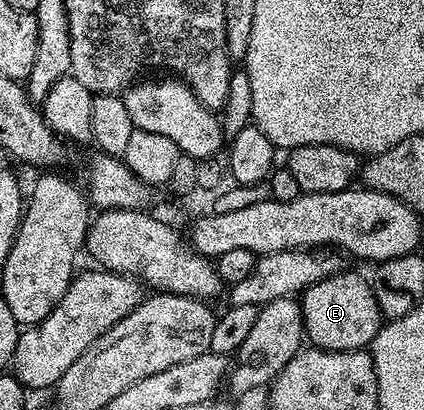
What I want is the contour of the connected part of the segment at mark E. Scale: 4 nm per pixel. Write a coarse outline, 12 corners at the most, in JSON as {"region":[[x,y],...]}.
{"region":[[339,271],[300,297],[305,336],[365,350],[384,324],[373,284]]}

